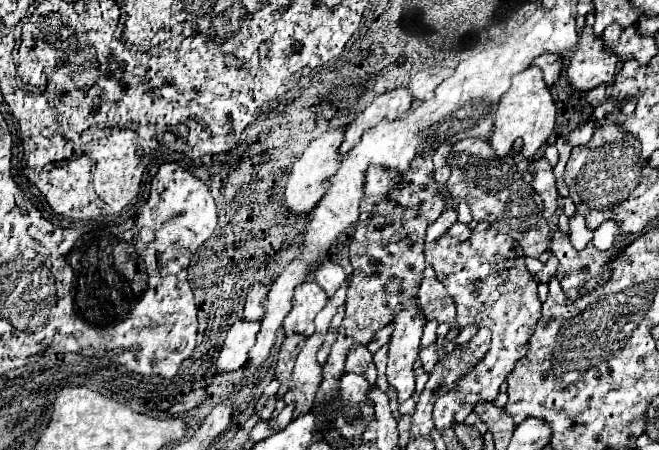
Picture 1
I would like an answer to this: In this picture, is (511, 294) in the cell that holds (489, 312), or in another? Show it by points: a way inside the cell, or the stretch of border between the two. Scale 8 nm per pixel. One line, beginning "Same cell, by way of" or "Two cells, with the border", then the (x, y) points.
Same cell, by way of (502, 303)

